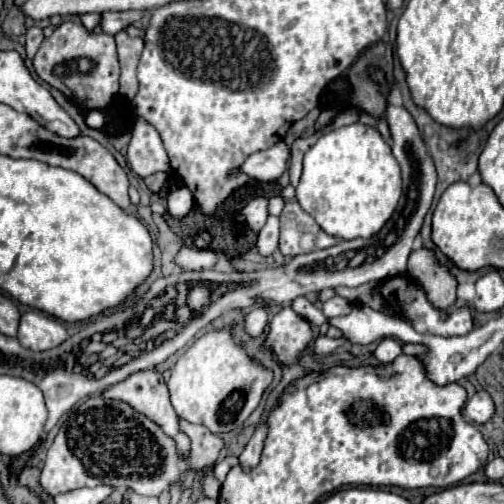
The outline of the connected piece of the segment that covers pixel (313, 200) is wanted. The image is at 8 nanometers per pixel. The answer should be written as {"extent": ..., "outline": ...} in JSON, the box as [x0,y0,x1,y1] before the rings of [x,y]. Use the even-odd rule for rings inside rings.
{"extent":[296,124,402,238],"outline":[[[348,124],[326,132],[304,154],[300,184],[296,186],[298,204],[336,238],[370,238],[394,214],[402,194],[400,166],[380,132],[366,124]]]}

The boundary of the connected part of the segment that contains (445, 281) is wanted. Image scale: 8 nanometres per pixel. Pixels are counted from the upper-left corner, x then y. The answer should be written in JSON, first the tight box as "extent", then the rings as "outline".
{"extent":[408,250,456,310],"outline":[[[412,250],[408,258],[408,274],[424,286],[428,300],[436,308],[446,310],[456,302],[456,278],[436,260],[434,250]]]}

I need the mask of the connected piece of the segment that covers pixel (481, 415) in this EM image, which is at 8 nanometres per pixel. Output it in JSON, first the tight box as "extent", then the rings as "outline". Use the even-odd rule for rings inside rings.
{"extent":[464,390,494,424],"outline":[[[478,390],[464,406],[464,416],[474,424],[486,424],[494,416],[494,402],[486,390]]]}

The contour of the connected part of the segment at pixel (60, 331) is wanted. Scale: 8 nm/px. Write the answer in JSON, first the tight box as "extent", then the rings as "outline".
{"extent":[16,310,68,352],"outline":[[[32,310],[20,316],[16,338],[28,350],[40,352],[40,350],[50,350],[54,346],[60,346],[68,338],[68,332],[58,320],[48,318],[48,314],[44,312]]]}

